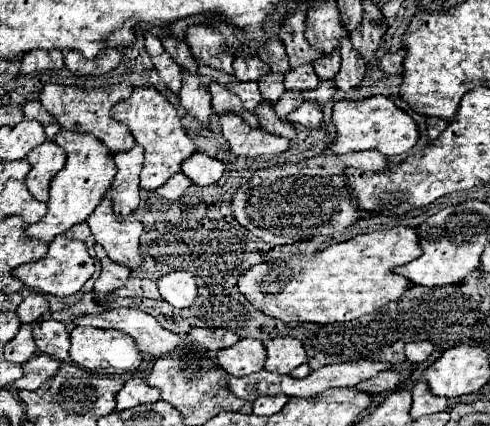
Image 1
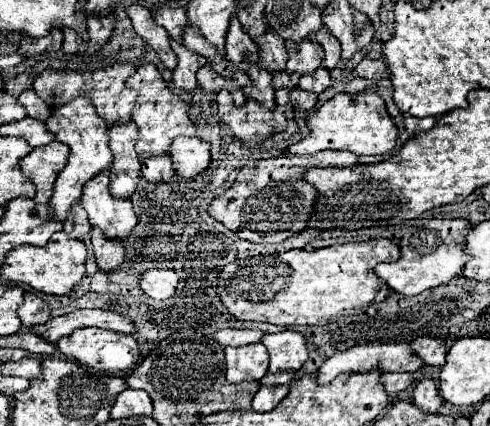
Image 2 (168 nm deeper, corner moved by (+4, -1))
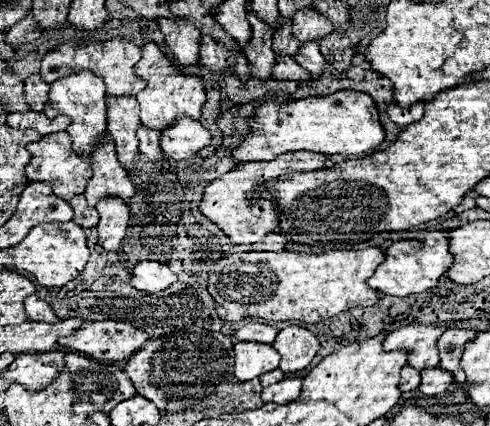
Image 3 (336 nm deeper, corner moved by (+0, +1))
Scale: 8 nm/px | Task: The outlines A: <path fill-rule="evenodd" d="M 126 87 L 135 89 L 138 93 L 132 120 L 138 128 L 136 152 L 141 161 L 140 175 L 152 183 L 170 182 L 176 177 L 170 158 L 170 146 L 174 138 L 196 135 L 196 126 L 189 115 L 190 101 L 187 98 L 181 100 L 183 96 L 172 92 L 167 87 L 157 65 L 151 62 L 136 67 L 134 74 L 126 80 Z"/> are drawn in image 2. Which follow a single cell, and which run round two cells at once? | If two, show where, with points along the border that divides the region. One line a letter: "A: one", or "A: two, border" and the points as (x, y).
A: two, border (169, 153), (154, 155), (140, 158)

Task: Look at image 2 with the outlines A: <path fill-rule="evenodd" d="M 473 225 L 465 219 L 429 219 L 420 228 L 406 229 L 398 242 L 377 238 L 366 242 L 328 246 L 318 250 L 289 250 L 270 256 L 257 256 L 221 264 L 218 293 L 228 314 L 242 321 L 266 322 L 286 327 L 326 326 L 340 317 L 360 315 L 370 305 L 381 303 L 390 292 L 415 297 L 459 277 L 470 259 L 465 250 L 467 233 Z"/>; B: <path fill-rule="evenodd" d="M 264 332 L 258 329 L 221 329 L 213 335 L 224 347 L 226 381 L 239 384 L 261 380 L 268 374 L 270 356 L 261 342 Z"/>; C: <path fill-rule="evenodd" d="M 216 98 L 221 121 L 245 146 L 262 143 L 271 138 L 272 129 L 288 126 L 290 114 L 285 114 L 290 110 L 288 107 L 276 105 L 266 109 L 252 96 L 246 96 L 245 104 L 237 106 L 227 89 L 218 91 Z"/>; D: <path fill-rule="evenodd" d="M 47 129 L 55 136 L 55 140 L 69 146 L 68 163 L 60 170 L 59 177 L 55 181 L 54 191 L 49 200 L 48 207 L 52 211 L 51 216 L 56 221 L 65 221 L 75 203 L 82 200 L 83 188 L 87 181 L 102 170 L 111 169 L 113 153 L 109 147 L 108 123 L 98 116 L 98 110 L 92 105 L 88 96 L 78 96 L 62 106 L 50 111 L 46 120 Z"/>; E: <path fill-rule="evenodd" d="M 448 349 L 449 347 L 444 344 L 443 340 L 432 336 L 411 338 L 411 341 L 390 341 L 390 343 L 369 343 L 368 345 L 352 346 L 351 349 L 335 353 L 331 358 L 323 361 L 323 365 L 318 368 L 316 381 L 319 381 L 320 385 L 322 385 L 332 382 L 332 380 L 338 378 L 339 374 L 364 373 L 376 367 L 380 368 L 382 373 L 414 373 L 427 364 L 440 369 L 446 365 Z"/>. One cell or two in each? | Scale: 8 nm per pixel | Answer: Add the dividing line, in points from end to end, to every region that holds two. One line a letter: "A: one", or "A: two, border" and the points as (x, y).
A: two, border (397, 242), (399, 249), (397, 259), (379, 263), (373, 268), (373, 272), (391, 291)
B: two, border (260, 342), (242, 345), (224, 347)
C: one
D: one
E: two, border (410, 341), (410, 347), (426, 364)

